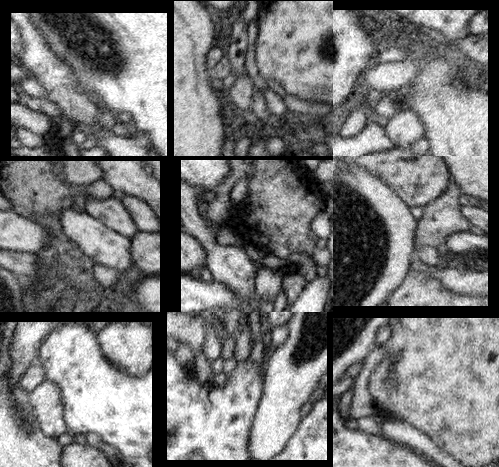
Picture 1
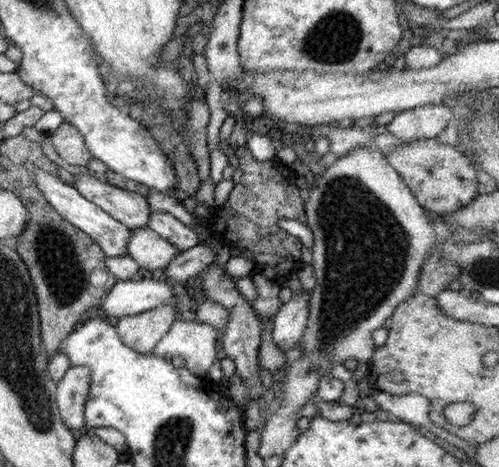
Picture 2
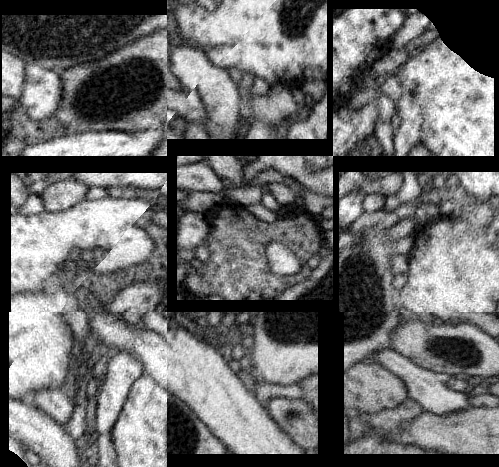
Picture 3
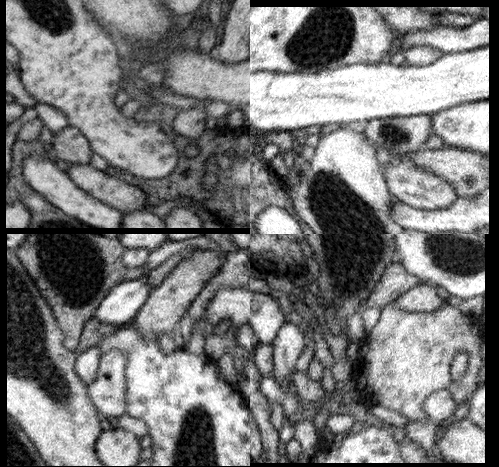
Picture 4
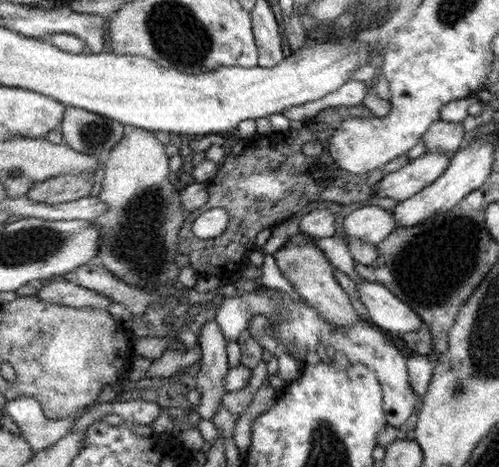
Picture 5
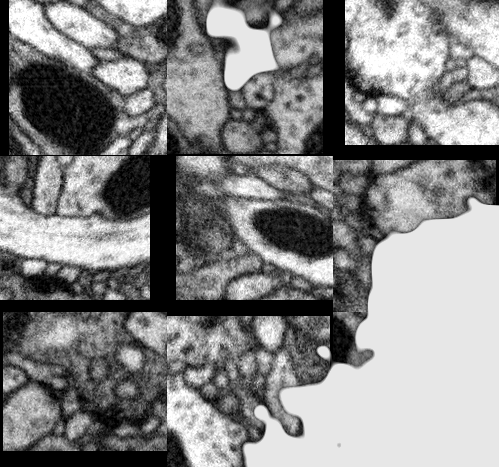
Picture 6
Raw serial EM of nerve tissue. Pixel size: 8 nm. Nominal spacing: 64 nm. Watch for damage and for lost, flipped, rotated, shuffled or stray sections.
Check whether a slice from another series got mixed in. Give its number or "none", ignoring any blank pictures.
none

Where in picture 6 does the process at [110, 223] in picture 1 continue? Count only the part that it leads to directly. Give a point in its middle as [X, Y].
[69, 20]

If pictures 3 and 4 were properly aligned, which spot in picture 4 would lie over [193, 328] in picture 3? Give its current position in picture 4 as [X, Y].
[266, 132]

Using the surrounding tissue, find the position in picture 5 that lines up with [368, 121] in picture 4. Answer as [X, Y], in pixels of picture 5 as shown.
[119, 123]

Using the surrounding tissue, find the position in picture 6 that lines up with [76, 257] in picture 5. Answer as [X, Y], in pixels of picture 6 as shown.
[258, 241]

